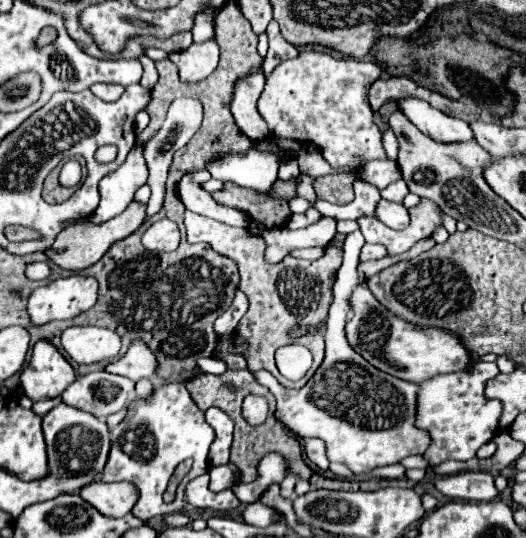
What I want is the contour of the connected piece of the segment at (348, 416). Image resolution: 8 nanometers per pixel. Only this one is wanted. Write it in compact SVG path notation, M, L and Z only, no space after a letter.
M350 232L344 240L344 260L332 286L334 298L324 332L326 356L308 384L300 390L290 390L284 388L270 372L252 372L258 384L266 386L274 394L278 402L278 420L300 438L322 438L326 442L328 460L348 466L354 474L366 474L374 468L396 464L410 454L424 454L432 442L428 432L414 426L418 384L380 372L356 354L346 340L344 324L346 314L350 312L348 298L358 284L356 266L360 262L362 246L364 236L360 232Z

